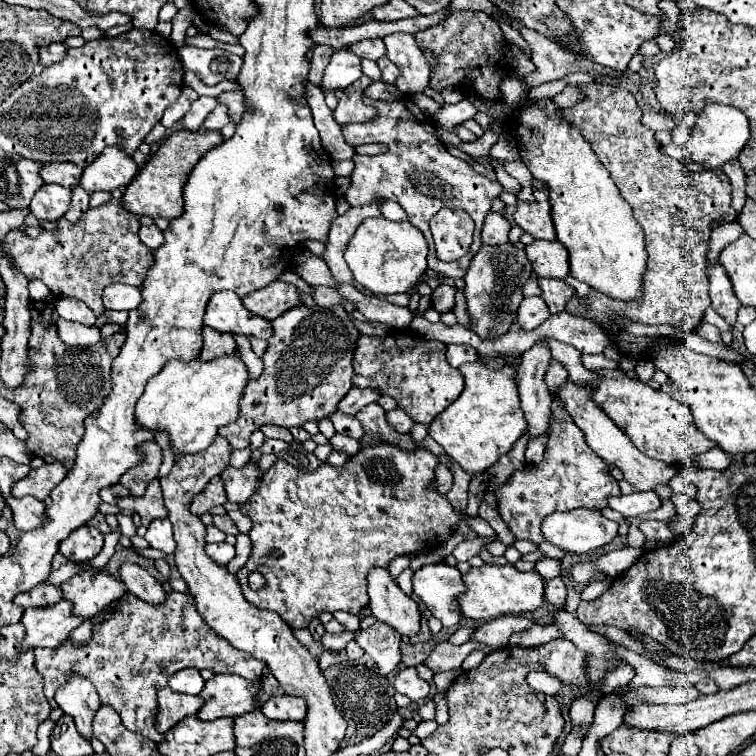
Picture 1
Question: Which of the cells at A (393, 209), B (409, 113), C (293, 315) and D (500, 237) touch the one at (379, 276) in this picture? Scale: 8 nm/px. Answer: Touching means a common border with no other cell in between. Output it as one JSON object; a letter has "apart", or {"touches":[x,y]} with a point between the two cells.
{"A":{"touches":[392,219]},"B":{"touches":[423,237]},"C":"apart","D":"apart"}

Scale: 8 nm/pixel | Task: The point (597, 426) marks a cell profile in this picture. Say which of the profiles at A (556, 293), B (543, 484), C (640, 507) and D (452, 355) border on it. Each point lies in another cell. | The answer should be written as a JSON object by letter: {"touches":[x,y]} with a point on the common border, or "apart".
{"A":"apart","B":{"touches":[577,425]},"C":{"touches":[643,491]},"D":"apart"}

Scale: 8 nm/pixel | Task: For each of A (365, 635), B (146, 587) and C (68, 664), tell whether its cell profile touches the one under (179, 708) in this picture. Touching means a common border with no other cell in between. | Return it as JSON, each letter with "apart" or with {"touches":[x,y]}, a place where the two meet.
{"A":"apart","B":"apart","C":{"touches":[157,711]}}

